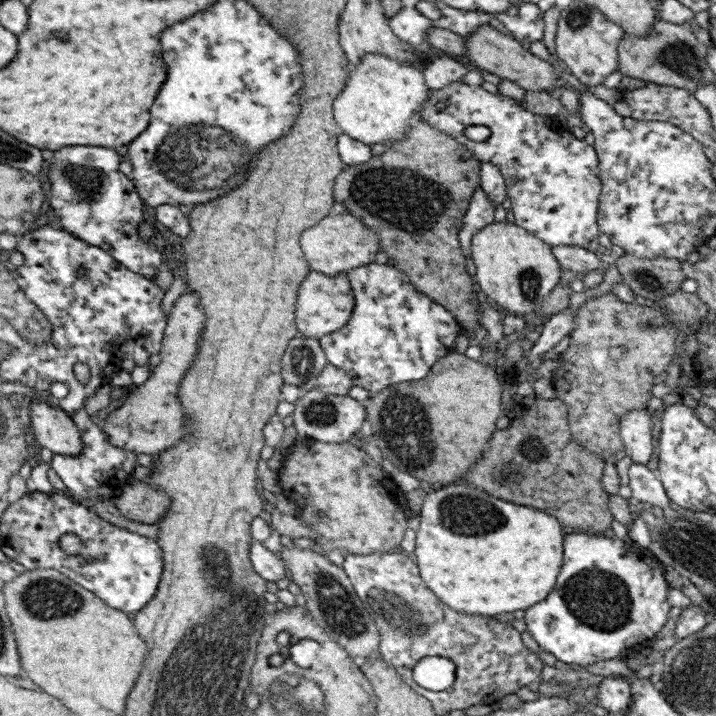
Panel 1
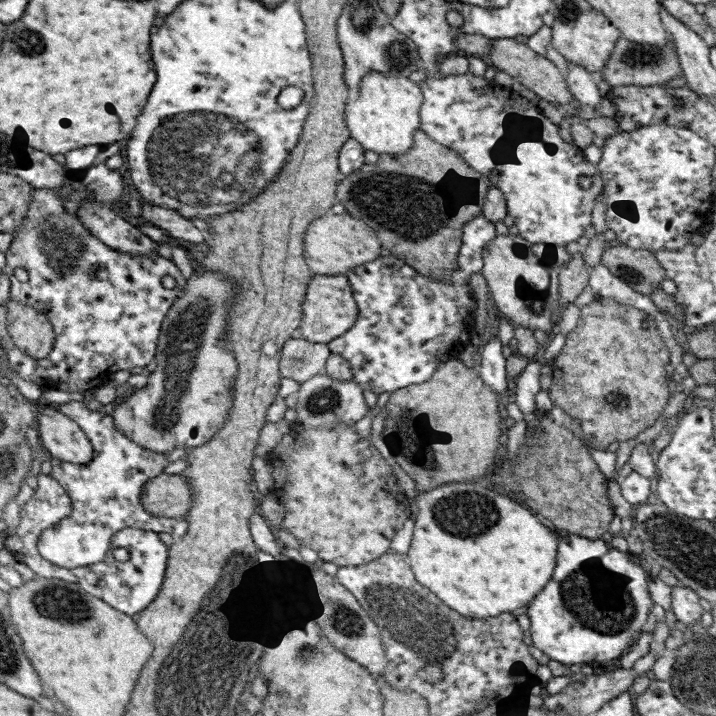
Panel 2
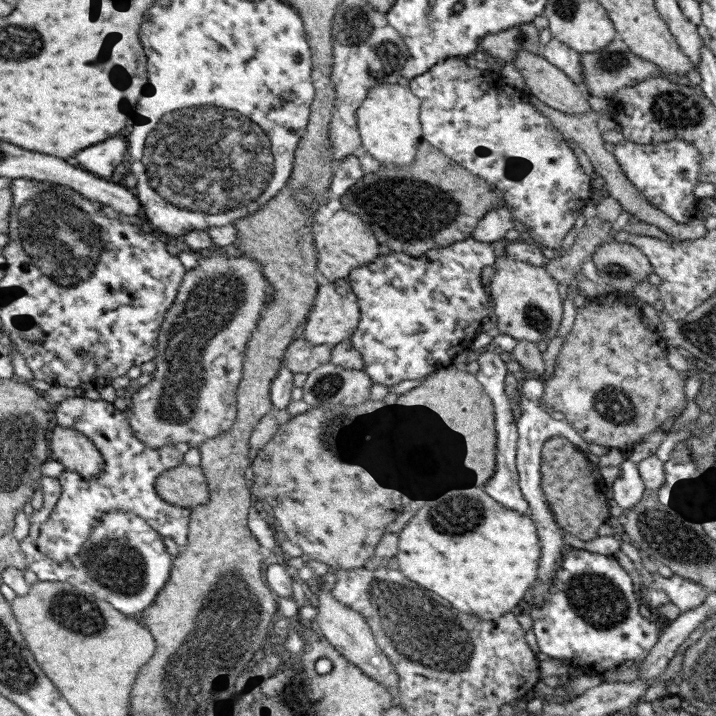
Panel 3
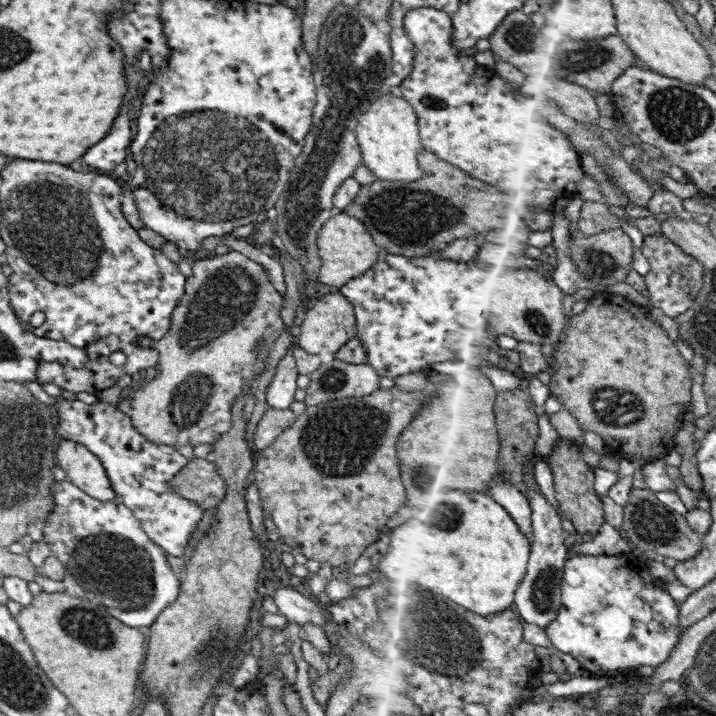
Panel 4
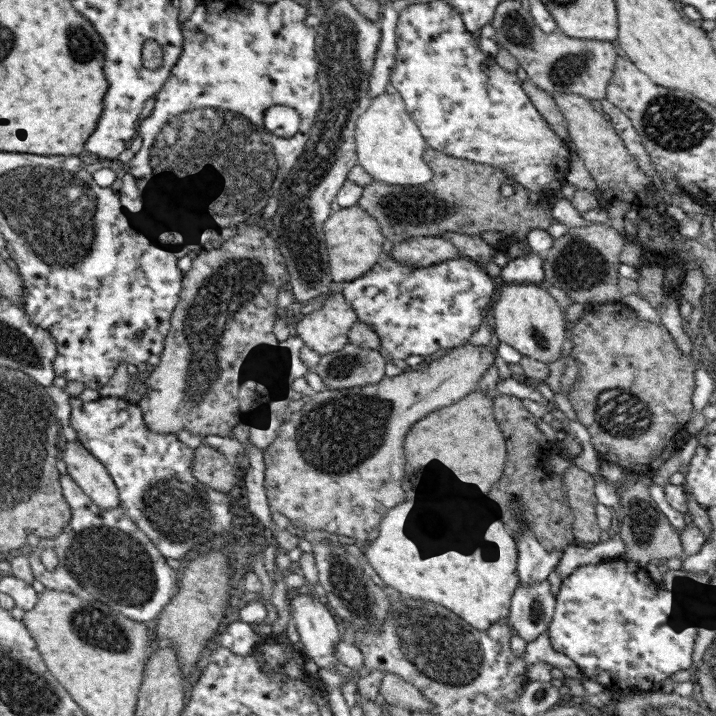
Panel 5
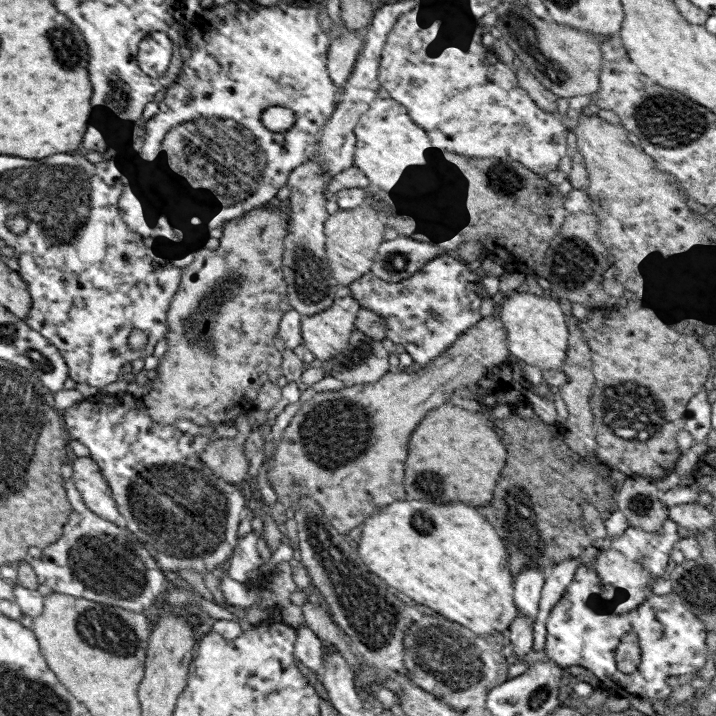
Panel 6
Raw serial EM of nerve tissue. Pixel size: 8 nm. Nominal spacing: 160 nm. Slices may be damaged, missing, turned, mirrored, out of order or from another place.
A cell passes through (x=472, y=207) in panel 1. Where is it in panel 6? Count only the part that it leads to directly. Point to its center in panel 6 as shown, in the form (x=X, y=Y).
(x=424, y=315)

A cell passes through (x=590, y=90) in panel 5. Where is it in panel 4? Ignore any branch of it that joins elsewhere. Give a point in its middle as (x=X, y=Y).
(x=595, y=64)

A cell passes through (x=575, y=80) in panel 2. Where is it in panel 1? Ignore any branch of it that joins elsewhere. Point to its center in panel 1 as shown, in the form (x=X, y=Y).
(x=656, y=198)

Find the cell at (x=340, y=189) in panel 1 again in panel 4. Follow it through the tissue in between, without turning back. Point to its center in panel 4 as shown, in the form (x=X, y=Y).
(x=406, y=218)

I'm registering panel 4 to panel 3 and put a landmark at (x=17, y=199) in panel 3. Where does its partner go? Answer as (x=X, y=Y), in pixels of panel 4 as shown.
(x=16, y=204)

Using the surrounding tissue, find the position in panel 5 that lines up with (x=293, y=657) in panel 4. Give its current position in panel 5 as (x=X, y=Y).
(x=294, y=652)

